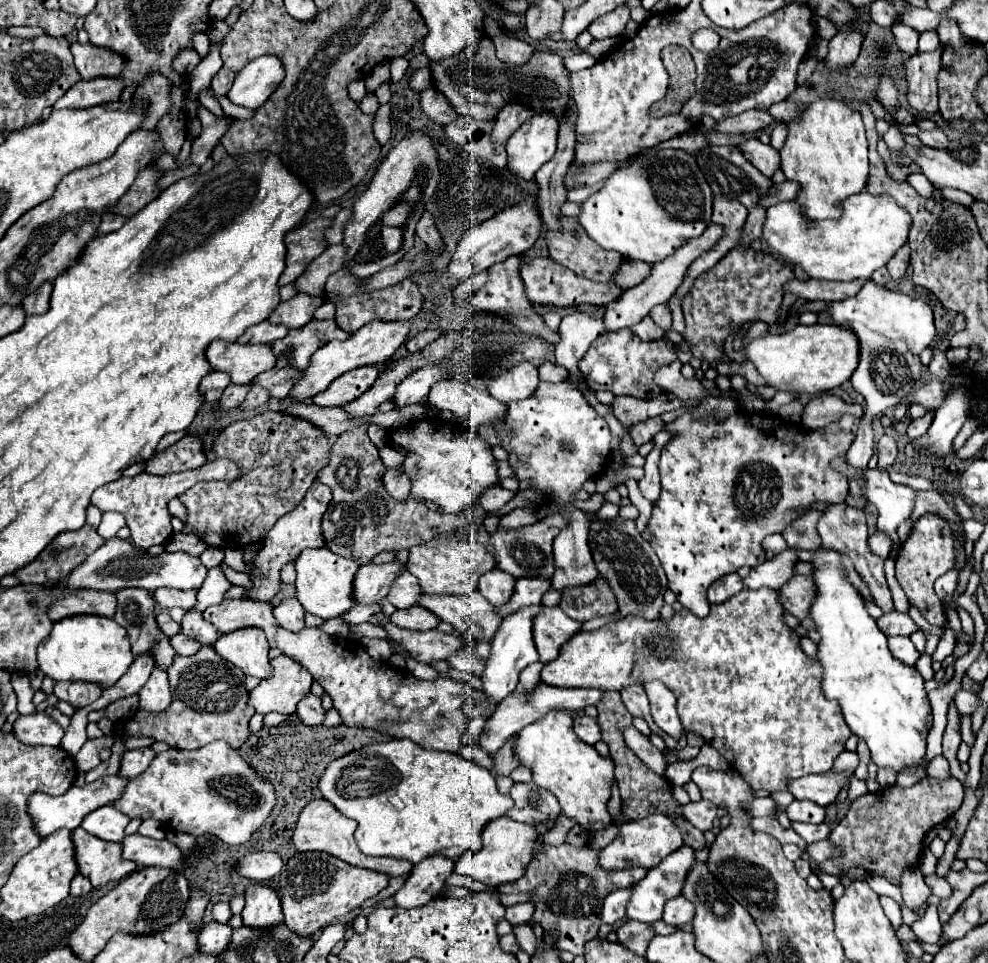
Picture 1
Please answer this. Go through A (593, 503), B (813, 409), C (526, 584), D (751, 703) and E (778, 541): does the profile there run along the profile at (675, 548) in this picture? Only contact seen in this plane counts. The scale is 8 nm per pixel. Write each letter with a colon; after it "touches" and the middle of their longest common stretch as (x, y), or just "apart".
A: apart
B: touches (825, 425)
C: apart
D: touches (697, 615)
E: touches (765, 537)

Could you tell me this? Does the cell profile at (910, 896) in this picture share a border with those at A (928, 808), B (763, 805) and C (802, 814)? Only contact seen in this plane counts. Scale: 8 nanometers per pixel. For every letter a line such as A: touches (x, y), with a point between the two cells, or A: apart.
A: touches (903, 871)
B: apart
C: apart

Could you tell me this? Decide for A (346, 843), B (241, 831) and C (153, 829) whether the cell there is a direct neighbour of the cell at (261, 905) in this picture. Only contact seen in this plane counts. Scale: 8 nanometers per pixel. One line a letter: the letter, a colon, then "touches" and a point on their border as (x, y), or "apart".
A: apart
B: apart
C: apart

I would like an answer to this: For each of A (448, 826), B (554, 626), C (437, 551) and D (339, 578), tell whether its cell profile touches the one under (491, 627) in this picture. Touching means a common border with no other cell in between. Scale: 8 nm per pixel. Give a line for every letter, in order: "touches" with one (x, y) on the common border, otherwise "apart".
A: apart
B: apart
C: touches (449, 594)
D: apart

